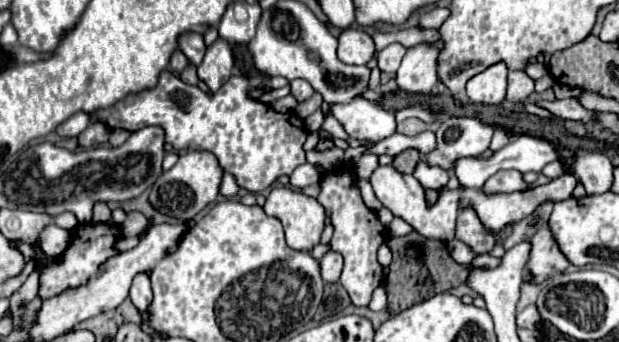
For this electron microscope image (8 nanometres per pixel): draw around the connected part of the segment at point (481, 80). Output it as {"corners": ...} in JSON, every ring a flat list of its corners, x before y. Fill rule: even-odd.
{"corners":[[494,64,474,76,466,84,466,92,470,102,476,104,502,104,506,98,506,76,508,68,506,64]]}

